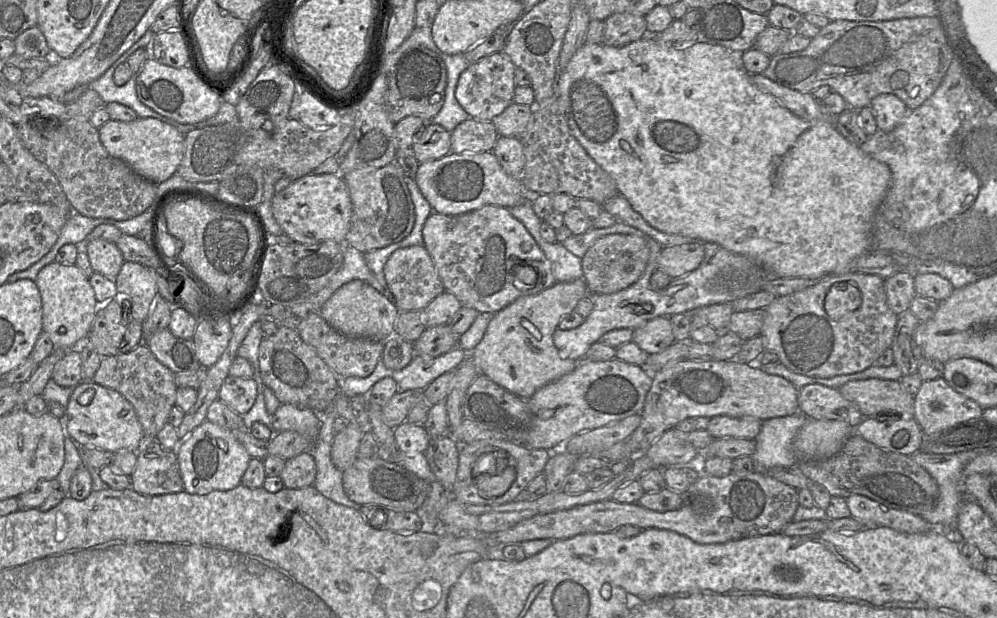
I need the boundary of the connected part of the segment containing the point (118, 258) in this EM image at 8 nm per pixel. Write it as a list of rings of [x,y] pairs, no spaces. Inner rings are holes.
[[[95,239],[82,245],[89,257],[89,261],[94,272],[115,280],[119,274],[124,257],[113,242],[104,239]]]

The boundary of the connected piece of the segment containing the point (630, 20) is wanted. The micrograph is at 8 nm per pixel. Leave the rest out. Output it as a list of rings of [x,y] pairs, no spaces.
[[[615,13],[604,20],[602,43],[620,47],[647,35],[644,16],[630,13]]]

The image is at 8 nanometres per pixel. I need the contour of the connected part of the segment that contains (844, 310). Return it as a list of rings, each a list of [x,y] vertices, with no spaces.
[[[844,282],[834,284],[826,294],[824,309],[834,321],[840,321],[855,312],[862,303],[860,291]]]

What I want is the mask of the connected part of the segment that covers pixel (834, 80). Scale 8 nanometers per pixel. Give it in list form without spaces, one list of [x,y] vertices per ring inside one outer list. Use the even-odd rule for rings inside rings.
[[[937,16],[888,21],[835,20],[820,28],[804,50],[771,56],[769,66],[762,74],[781,86],[801,93],[811,93],[820,86],[827,85],[844,98],[848,108],[855,111],[870,106],[873,98],[887,93],[897,96],[907,106],[908,111],[912,111],[936,91],[952,60],[952,52]]]

